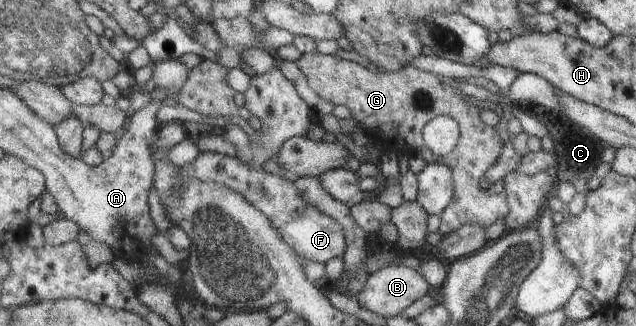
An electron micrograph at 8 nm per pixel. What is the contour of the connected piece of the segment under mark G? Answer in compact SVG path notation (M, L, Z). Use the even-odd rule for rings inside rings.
M308 52L296 61L299 69L307 76L310 87L322 98L332 101L335 105L346 105L358 121L374 140L377 145L384 145L387 151L397 150L401 153L411 151L415 155L424 157L428 165L433 163L449 165L455 175L457 185L457 195L450 204L448 210L442 215L441 233L444 236L454 235L466 224L478 224L488 229L490 225L496 225L498 221L504 221L510 215L507 196L505 192L504 179L499 179L492 184L490 189L485 190L481 186L481 179L484 175L500 161L504 155L504 141L500 133L493 126L487 125L480 117L480 108L468 101L464 101L454 93L452 87L444 85L442 79L436 74L423 71L418 67L406 66L397 72L376 73L354 61L342 59L336 54L324 54L321 52ZM440 116L450 116L458 120L461 125L462 139L458 147L454 149L450 156L439 156L425 140L426 126Z

